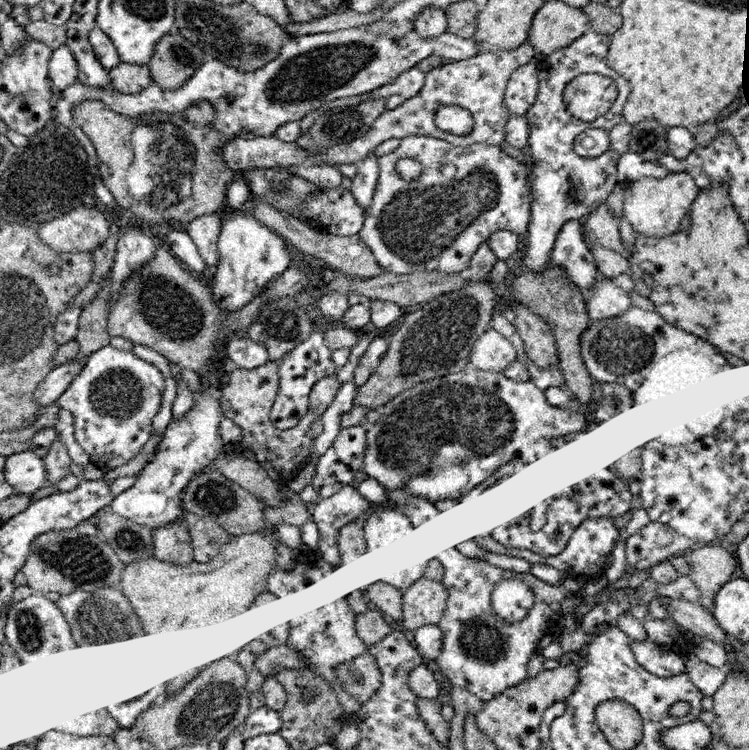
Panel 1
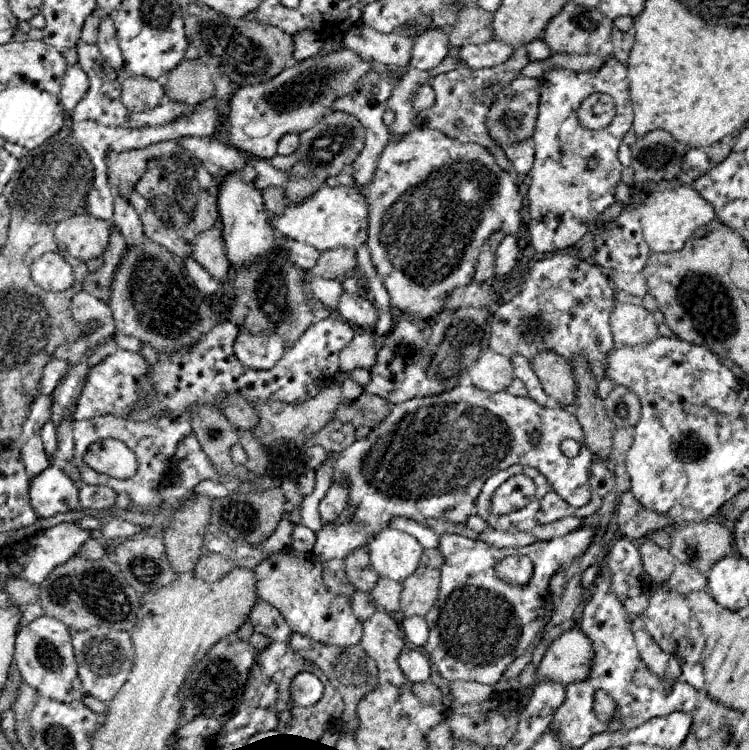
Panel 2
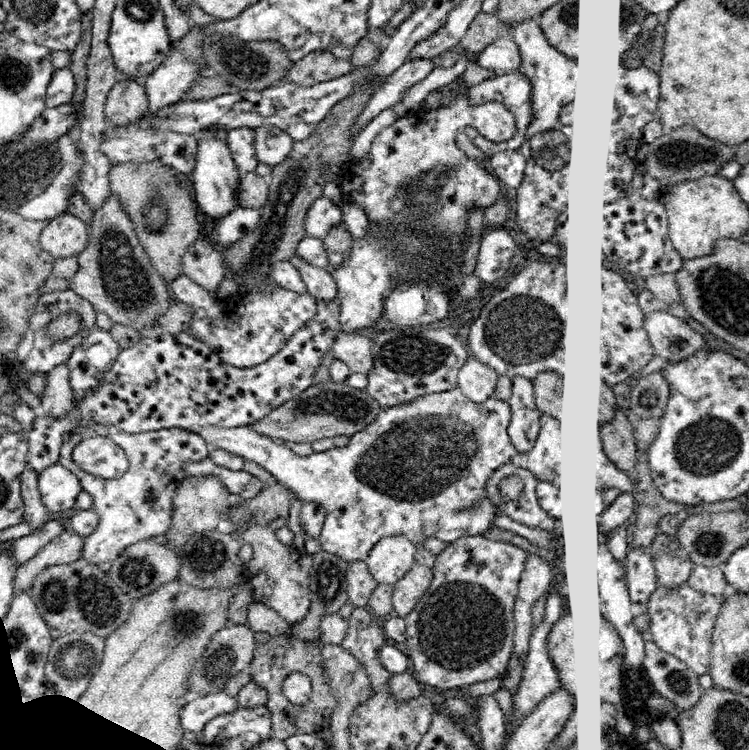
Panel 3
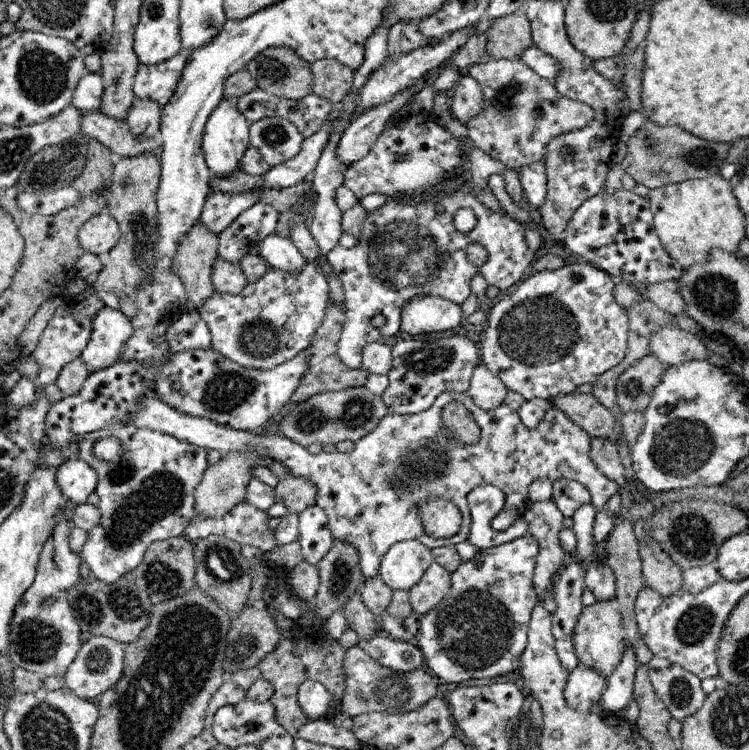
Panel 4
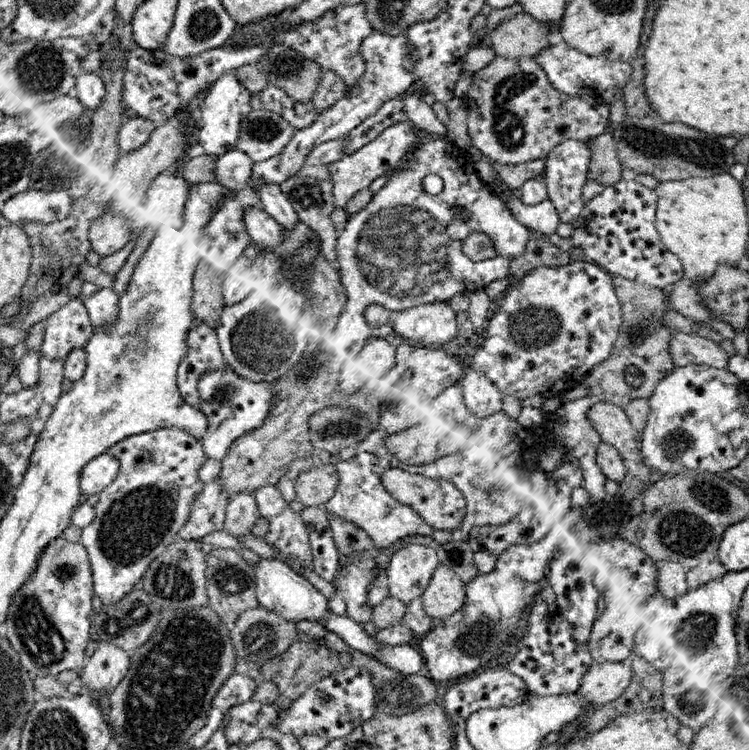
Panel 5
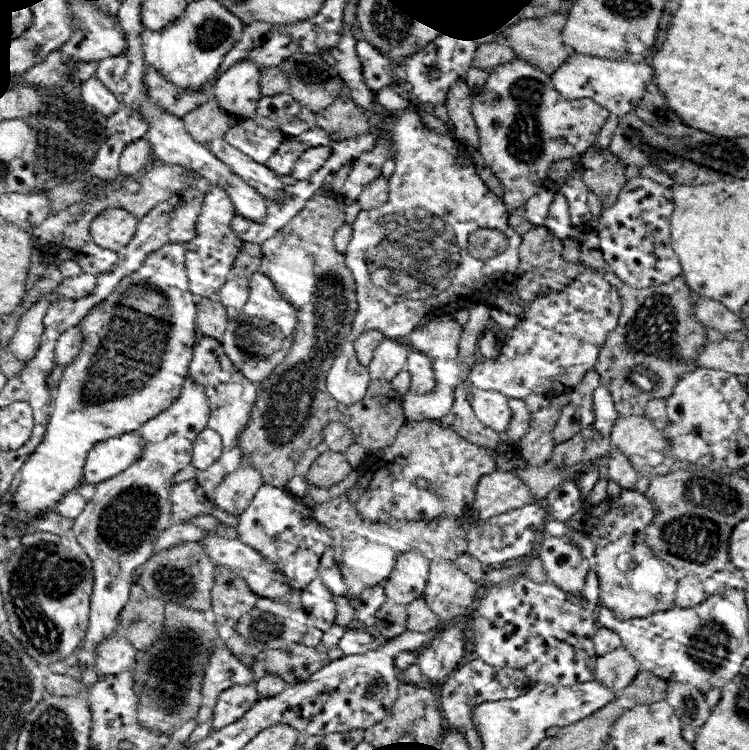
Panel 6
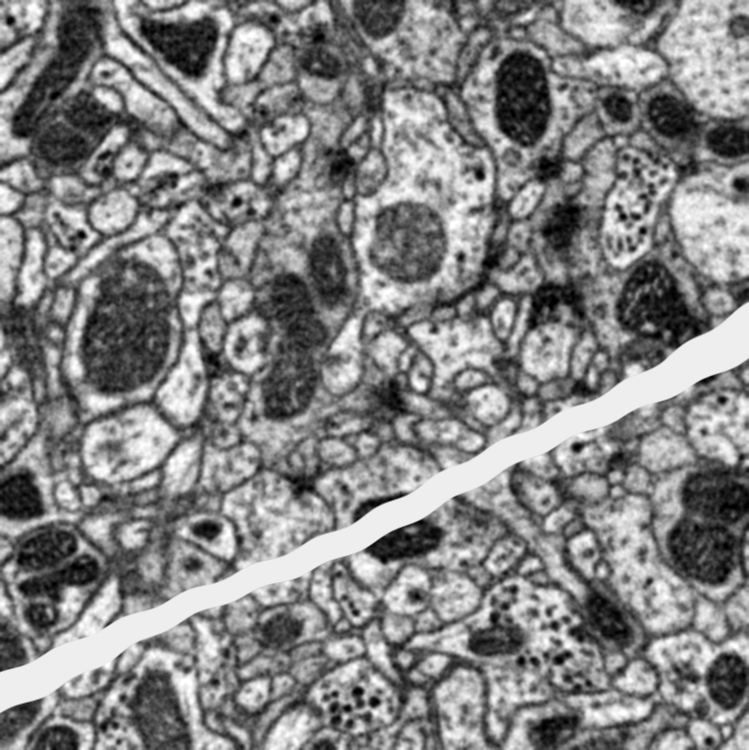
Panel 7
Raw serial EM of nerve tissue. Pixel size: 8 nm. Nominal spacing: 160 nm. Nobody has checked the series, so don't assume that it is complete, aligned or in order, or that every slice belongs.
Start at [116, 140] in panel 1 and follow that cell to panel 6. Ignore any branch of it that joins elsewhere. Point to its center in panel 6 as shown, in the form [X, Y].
[213, 320]

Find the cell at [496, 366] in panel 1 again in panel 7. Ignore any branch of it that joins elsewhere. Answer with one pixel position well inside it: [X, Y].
[488, 403]

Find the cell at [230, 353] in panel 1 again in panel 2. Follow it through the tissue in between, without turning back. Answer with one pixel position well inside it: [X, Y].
[259, 352]

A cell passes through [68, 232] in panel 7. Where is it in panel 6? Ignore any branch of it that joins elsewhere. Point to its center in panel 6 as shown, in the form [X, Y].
[94, 260]

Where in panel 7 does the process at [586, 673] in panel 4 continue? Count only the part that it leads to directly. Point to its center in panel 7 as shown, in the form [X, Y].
[640, 679]

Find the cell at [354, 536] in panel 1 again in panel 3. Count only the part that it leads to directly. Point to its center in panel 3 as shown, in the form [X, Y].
[361, 586]

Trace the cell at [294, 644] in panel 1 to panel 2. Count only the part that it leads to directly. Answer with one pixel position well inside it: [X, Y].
[295, 585]

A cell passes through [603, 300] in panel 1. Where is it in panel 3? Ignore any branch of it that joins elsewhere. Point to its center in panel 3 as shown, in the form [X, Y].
[671, 338]

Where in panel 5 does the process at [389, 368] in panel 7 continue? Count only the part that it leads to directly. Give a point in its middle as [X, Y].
[378, 356]

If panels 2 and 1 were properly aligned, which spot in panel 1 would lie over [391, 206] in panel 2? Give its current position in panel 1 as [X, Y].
[386, 196]

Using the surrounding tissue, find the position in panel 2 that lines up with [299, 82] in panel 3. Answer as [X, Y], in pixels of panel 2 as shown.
[306, 82]

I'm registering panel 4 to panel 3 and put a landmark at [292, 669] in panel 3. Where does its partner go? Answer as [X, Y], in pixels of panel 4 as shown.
[298, 669]

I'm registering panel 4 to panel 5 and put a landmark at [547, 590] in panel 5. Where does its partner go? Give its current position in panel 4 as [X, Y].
[543, 586]

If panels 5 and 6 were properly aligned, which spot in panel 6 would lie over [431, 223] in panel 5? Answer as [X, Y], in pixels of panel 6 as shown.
[435, 227]

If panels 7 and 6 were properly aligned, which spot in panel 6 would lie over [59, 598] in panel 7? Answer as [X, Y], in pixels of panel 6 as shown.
[64, 609]

